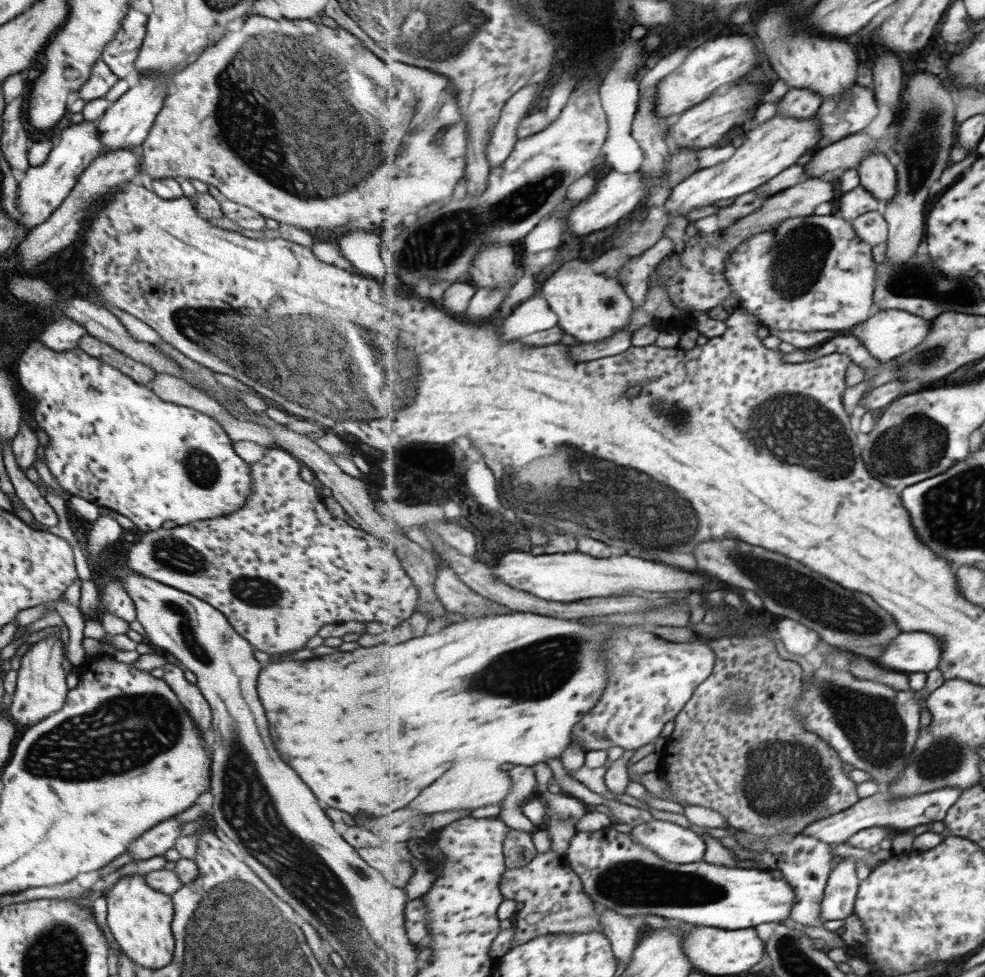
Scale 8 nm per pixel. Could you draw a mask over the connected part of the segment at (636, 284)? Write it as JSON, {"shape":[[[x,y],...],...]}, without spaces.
{"shape":[[[663,238],[659,244],[647,249],[640,257],[634,258],[620,270],[618,280],[636,305],[645,302],[652,274],[667,256],[673,254],[673,240]]]}

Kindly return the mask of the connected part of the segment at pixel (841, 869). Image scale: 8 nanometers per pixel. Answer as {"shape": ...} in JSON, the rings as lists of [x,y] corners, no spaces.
{"shape":[[[845,858],[832,870],[828,880],[828,888],[822,900],[822,919],[843,920],[853,916],[860,892],[860,884],[857,876],[855,859]]]}

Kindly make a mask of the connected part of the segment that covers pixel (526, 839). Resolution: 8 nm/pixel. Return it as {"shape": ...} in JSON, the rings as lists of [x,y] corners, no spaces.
{"shape":[[[516,828],[510,829],[504,846],[507,868],[523,868],[536,858],[538,853],[531,840],[532,834]]]}

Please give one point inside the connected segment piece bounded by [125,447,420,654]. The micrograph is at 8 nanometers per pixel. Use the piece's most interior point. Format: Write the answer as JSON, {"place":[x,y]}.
{"place":[281,567]}

